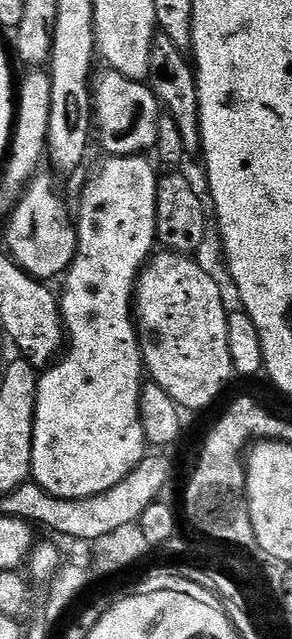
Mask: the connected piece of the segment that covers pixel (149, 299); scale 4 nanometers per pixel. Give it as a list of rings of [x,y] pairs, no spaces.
[[[156,252],[149,258],[136,282],[134,317],[140,336],[140,351],[144,354],[147,377],[157,382],[176,401],[188,410],[204,410],[234,378],[228,339],[229,307],[224,307],[224,294],[220,286],[187,254]]]

